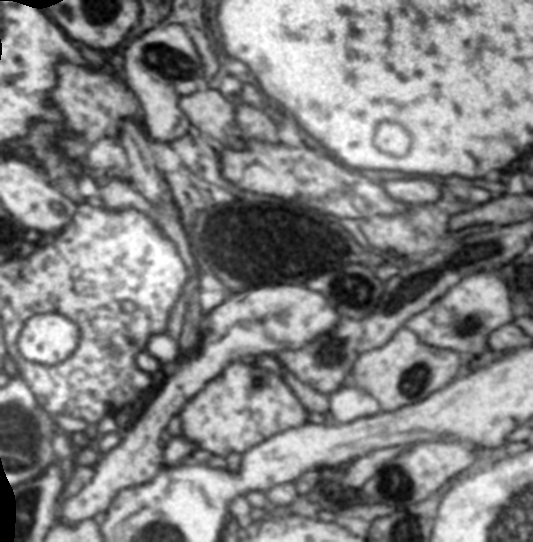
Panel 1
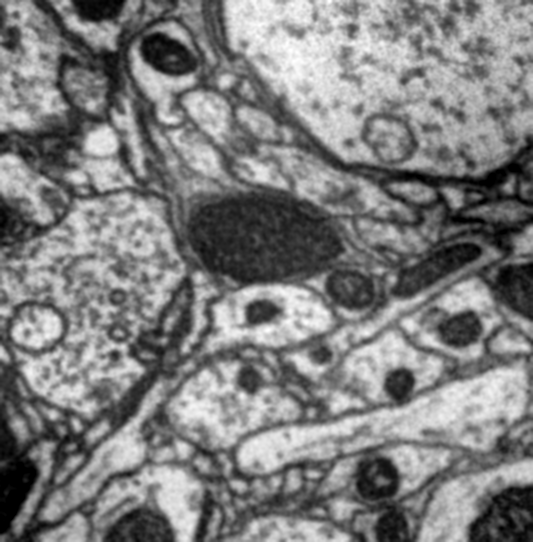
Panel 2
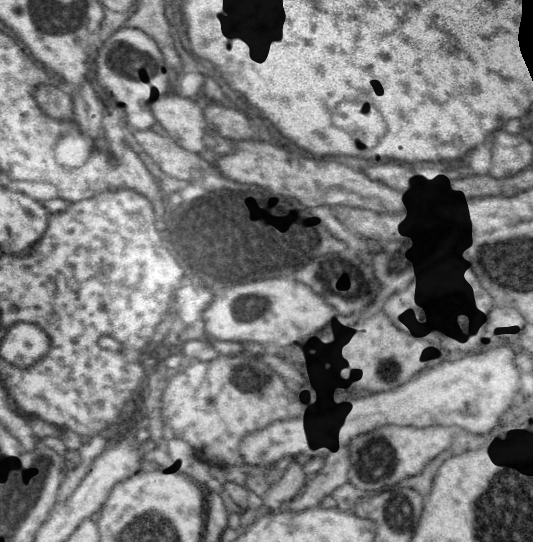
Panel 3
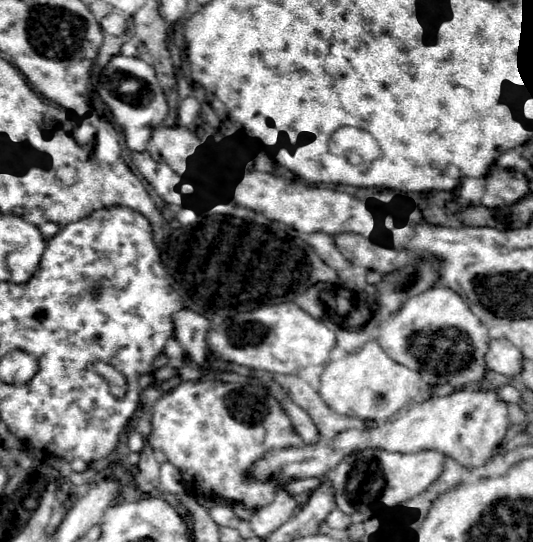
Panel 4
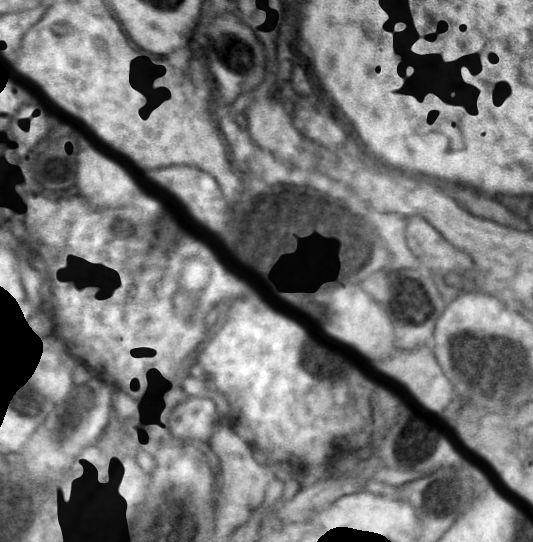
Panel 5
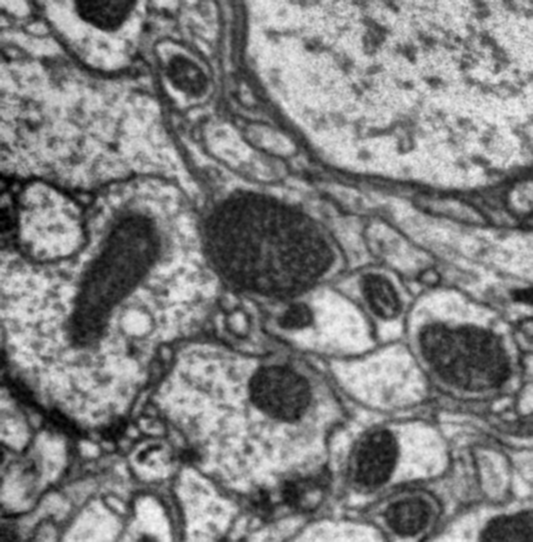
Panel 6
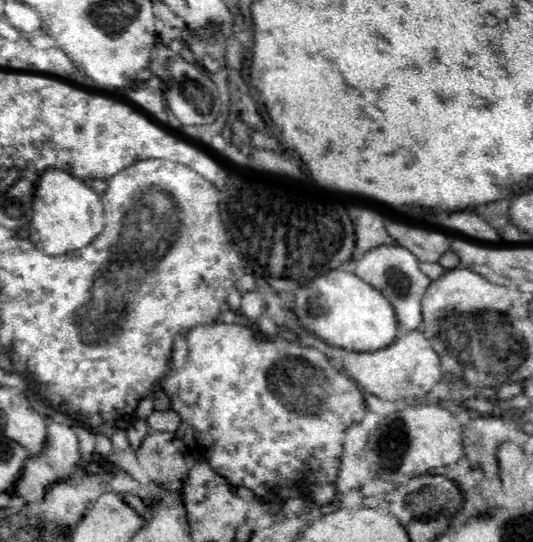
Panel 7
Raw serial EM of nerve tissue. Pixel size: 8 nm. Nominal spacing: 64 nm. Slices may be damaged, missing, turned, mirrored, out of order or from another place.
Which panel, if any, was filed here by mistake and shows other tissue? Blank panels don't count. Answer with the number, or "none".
none

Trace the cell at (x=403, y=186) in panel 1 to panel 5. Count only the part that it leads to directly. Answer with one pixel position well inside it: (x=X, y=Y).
(x=490, y=208)

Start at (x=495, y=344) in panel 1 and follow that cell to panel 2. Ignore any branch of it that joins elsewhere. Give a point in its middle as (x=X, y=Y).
(x=506, y=343)

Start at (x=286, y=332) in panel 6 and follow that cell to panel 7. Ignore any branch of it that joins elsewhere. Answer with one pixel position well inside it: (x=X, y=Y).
(x=339, y=311)

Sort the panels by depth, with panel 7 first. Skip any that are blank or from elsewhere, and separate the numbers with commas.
7, 6, 5, 4, 3, 2, 1

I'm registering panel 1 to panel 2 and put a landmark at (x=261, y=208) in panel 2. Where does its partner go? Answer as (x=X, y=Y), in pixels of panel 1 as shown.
(x=268, y=213)

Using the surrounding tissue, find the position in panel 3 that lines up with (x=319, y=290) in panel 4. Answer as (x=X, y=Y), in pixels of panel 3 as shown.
(x=326, y=263)

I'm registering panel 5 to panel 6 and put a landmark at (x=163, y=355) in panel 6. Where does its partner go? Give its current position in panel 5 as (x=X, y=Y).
(x=218, y=312)

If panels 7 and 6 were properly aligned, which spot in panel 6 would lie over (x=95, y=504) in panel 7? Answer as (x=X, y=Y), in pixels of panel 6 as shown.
(x=84, y=510)

